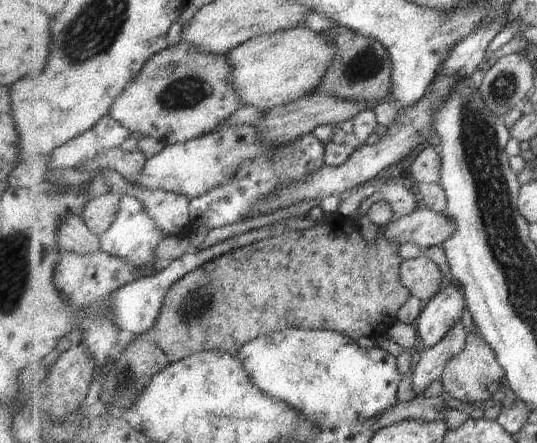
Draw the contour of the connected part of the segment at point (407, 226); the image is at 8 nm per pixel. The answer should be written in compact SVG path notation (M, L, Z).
M420 207L415 213L404 218L396 218L382 227L380 234L392 243L413 243L421 250L442 246L456 233L456 223L450 221L445 213Z

